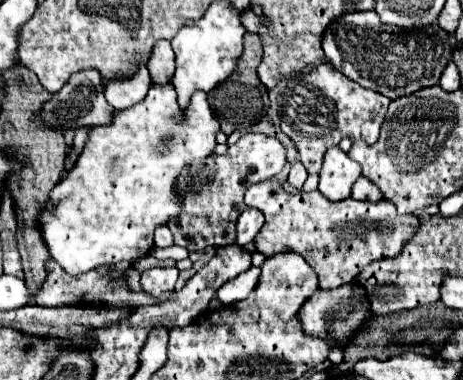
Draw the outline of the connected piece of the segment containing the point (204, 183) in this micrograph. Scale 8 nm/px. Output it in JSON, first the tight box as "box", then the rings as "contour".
{"box":[168,133,286,251],"contour":[[[244,133],[238,143],[234,143],[226,155],[214,155],[208,157],[206,163],[200,163],[196,167],[192,167],[192,171],[188,175],[182,175],[186,179],[184,181],[184,205],[182,211],[176,219],[170,219],[168,227],[174,235],[174,243],[180,247],[186,247],[188,251],[204,251],[208,247],[224,247],[234,243],[236,239],[236,221],[238,215],[246,209],[244,203],[244,191],[258,181],[270,179],[274,175],[278,175],[282,171],[282,167],[286,165],[286,147],[274,139],[274,137],[266,137],[262,133]]]}

